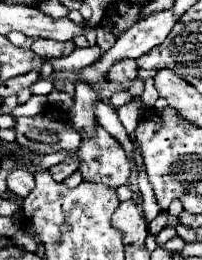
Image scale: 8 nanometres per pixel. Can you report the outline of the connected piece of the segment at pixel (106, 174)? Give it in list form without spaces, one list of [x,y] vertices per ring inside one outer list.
[[[101,125],[97,127],[95,135],[83,137],[79,151],[83,159],[79,173],[85,181],[105,183],[115,189],[127,183],[131,175],[131,163],[119,141]]]

